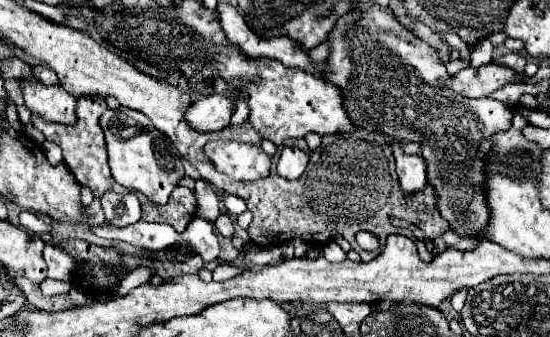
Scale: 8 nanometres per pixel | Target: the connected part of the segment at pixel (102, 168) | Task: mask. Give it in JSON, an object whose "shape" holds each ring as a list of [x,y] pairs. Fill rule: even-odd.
{"shape":[[[80,97],[78,99],[78,107],[76,107],[76,115],[78,115],[78,123],[72,127],[64,127],[60,123],[46,123],[44,119],[32,115],[32,123],[36,129],[40,129],[44,133],[44,137],[52,143],[56,143],[62,153],[64,153],[64,161],[70,167],[70,171],[74,173],[76,181],[80,185],[86,185],[92,189],[94,197],[102,197],[106,191],[116,191],[116,193],[130,193],[126,187],[118,185],[114,181],[114,177],[110,175],[110,167],[108,167],[108,151],[106,151],[106,141],[104,141],[104,133],[98,125],[100,115],[106,111],[106,101],[104,97]]]}

